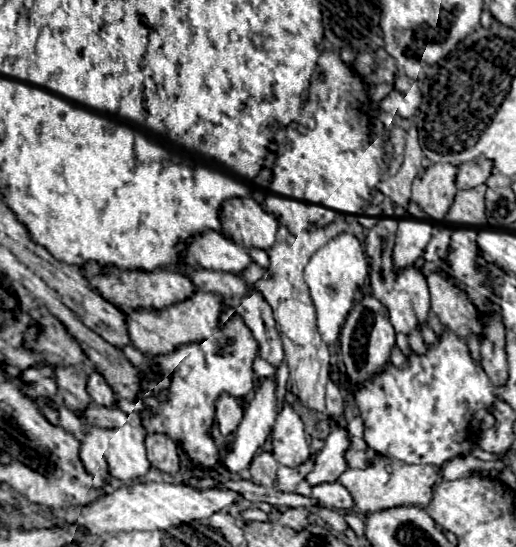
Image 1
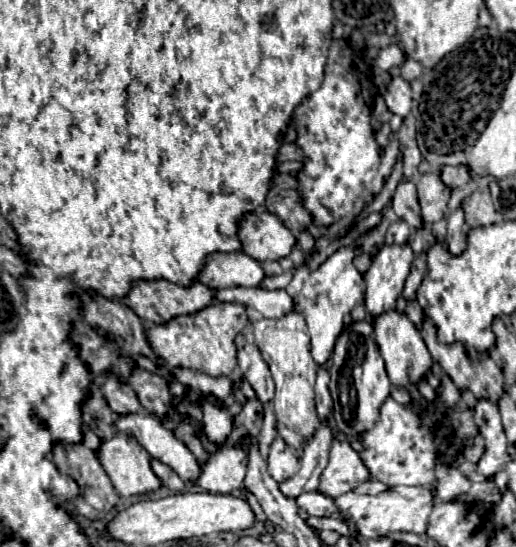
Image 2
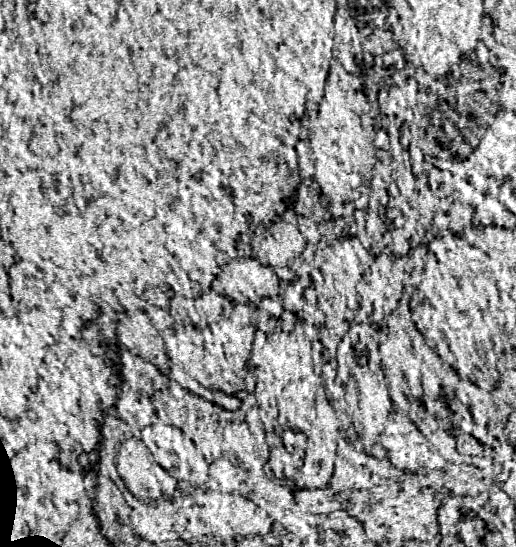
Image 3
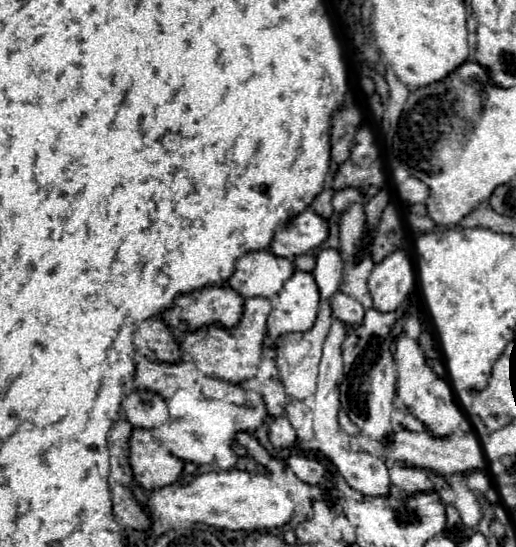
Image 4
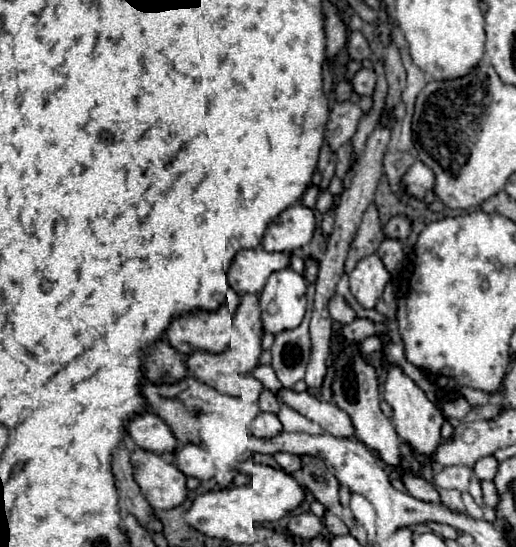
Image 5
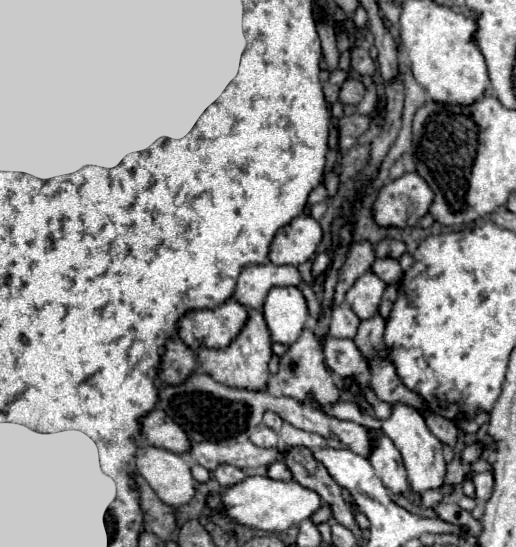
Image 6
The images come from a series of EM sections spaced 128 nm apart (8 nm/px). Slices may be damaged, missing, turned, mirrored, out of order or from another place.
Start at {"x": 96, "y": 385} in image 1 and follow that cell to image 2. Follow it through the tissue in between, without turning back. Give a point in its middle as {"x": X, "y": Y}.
{"x": 121, "y": 399}

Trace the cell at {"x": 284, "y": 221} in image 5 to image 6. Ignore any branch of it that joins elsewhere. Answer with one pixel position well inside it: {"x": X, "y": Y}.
{"x": 296, "y": 243}

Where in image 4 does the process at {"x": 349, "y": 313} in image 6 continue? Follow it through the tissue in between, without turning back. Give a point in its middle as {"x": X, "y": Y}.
{"x": 348, "y": 311}

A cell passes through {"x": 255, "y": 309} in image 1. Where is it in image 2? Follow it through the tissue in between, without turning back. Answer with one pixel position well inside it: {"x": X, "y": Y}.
{"x": 256, "y": 372}

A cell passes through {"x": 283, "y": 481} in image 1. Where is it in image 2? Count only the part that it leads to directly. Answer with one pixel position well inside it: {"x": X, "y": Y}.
{"x": 316, "y": 457}

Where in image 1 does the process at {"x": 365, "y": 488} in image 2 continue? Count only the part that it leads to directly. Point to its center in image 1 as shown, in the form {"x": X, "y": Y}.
{"x": 355, "y": 460}

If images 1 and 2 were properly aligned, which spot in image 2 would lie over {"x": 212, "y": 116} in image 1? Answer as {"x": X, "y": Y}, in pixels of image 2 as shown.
{"x": 225, "y": 87}

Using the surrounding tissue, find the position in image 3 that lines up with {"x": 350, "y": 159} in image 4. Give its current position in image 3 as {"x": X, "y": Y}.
{"x": 329, "y": 166}

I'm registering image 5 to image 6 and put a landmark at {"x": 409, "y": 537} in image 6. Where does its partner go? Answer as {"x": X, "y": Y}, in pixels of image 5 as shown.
{"x": 408, "y": 526}

